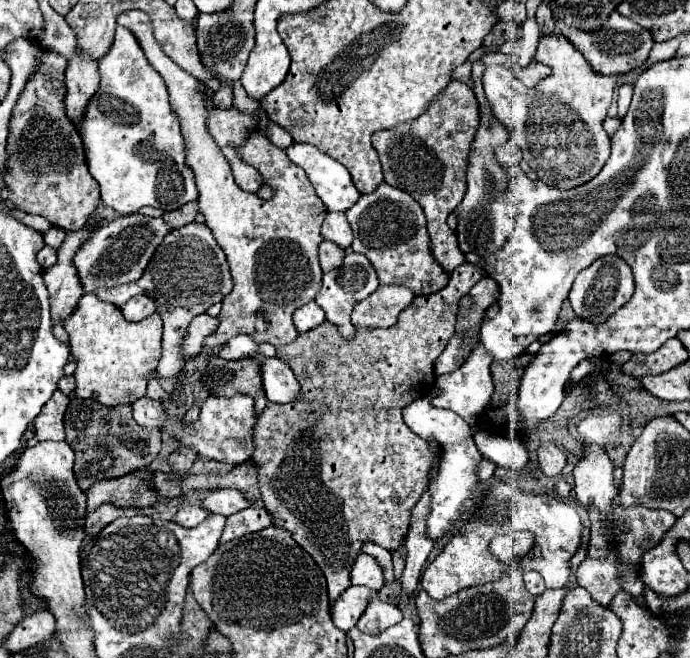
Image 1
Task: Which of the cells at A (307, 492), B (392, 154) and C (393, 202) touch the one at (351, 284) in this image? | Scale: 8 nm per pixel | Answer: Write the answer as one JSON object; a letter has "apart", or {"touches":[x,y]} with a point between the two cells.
{"A":{"touches":[339,331]},"B":"apart","C":{"touches":[371,263]}}

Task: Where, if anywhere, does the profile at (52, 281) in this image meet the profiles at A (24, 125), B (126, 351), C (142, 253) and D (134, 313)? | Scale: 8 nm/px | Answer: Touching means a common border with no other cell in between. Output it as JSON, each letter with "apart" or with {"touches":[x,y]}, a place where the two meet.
{"A":{"touches":[78,229]},"B":{"touches":[74,309]},"C":{"touches":[73,264]},"D":"apart"}

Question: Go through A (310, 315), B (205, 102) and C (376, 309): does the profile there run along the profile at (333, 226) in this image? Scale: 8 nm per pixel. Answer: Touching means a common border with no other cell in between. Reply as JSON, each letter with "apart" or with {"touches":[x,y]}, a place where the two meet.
{"A":"apart","B":{"touches":[321,226]},"C":"apart"}

